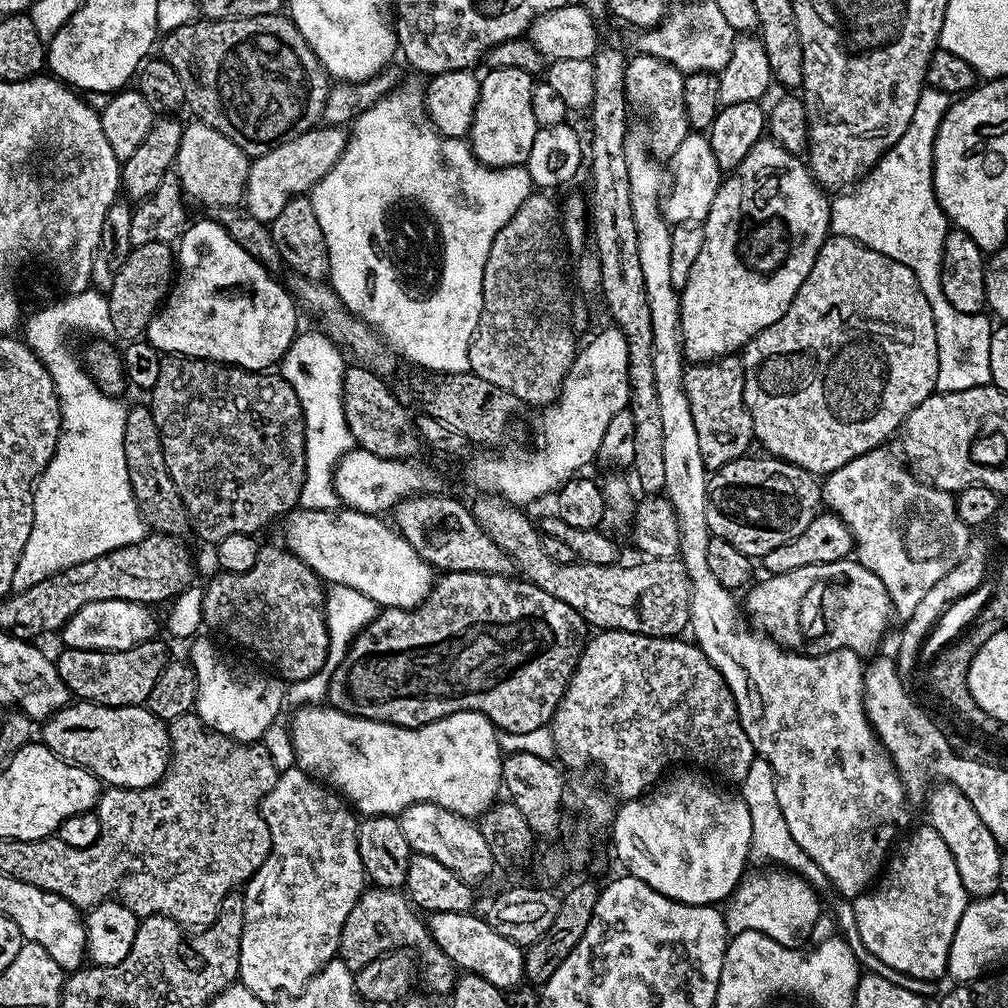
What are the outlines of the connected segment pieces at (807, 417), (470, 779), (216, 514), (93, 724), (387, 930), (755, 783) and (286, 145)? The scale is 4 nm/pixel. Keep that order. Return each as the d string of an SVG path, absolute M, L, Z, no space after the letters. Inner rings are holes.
M835 234L829 235L818 250L814 266L810 266L810 274L806 274L806 282L798 290L798 294L790 302L786 314L778 318L766 330L762 330L745 344L742 349L744 362L744 401L752 419L752 434L757 445L765 448L769 457L785 460L788 464L796 464L802 470L823 478L829 472L846 466L854 458L867 452L873 452L885 443L884 439L892 431L903 425L904 419L920 405L920 403L936 391L935 379L938 378L938 342L936 341L934 314L930 303L926 302L926 294L922 294L920 284L914 274L902 262L894 262L894 258L886 258L886 254L878 254L878 250L870 250L865 244L859 244L854 238L846 238Z
M305 706L301 707L296 714L297 716L292 720L292 752L296 755L295 763L304 772L307 772L309 776L331 785L343 799L345 796L358 811L364 812L360 814L363 814L365 817L399 817L400 813L404 812L410 806L414 806L418 802L425 800L431 804L442 806L451 812L457 812L460 816L480 818L497 803L498 797L496 795L501 795L504 761L502 759L502 751L500 752L500 744L496 741L498 729L496 725L491 724L480 712L455 712L446 718L435 720L421 728L400 728L396 724L383 724L380 720L368 720L364 716L351 716L331 706Z
M161 355L158 382L154 382L150 393L150 407L154 414L154 422L158 426L158 434L162 438L162 450L166 458L166 470L170 470L170 478L174 478L174 486L178 486L178 494L188 511L191 531L197 532L212 546L220 543L222 538L230 534L259 533L259 528L267 526L271 520L279 521L287 517L299 505L302 494L302 482L306 478L306 438L304 437L304 411L298 402L298 394L286 382L283 376L268 370L249 370L226 364L218 364L215 360L199 360L193 356Z
M72 702L43 721L42 728L42 743L54 755L93 772L101 782L114 788L149 788L157 784L172 758L167 723L146 706L108 708L104 704Z
M365 887L358 898L354 910L343 920L342 934L340 935L340 950L338 958L346 962L350 969L357 970L366 966L370 961L378 959L396 949L411 950L418 957L418 972L424 975L424 984L429 993L451 993L456 984L458 969L455 964L442 954L428 932L427 923L420 920L421 913L410 903L403 891L394 888Z
M754 759L750 762L750 770L746 778L738 785L738 794L746 802L746 810L750 810L750 850L749 857L756 860L760 866L779 866L781 869L795 872L797 876L803 876L813 888L817 890L829 887L826 874L813 862L803 850L794 842L790 830L786 826L786 818L782 818L782 806L778 806L778 790L774 770L770 762L762 759Z
M317 126L308 132L298 134L298 138L290 138L274 150L255 157L248 166L248 181L244 187L243 207L249 216L258 218L262 223L271 225L280 219L286 202L294 196L311 193L312 187L327 174L342 158L344 147L348 145L350 136L340 128L324 128Z

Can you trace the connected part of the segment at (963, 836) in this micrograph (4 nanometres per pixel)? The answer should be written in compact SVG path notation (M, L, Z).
M940 782L937 788L928 796L927 823L946 842L950 854L954 854L954 866L958 866L958 878L962 878L962 886L967 890L969 897L993 896L1001 891L1000 884L1000 852L1001 845L997 844L994 834L986 830L986 822L978 818L978 810L970 806L970 798L962 794L950 783Z

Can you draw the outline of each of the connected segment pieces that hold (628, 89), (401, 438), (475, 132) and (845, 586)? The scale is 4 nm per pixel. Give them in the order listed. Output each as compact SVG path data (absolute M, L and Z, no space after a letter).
M636 54L624 66L624 94L633 105L641 104L648 111L646 143L651 155L661 162L671 161L674 150L682 146L690 131L686 106L682 103L685 73L679 72L662 58Z
M348 366L344 369L344 421L350 430L355 447L364 448L378 458L406 460L415 457L422 448L416 434L413 417L408 417L400 400L384 385L385 377L363 366Z
M494 68L483 73L478 106L467 139L473 154L488 168L527 165L536 137L536 119L530 106L534 76L516 68Z
M849 558L846 560L839 560L838 562L826 562L825 564L819 564L818 566L802 566L802 570L794 570L790 574L782 574L781 576L769 575L768 580L764 580L753 583L751 587L747 589L746 595L748 595L748 608L746 604L746 616L749 621L759 631L763 632L765 636L775 640L777 644L781 644L783 648L787 648L793 652L802 652L805 656L824 656L828 652L833 652L839 648L849 648L857 652L861 658L867 657L867 652L875 653L876 647L880 644L880 639L884 636L884 631L888 628L888 623L894 620L894 613L892 610L892 603L890 602L890 594L886 590L886 586L882 582L882 578L878 578L878 574L874 574L870 570L866 570L866 566L862 566L860 561L855 558Z

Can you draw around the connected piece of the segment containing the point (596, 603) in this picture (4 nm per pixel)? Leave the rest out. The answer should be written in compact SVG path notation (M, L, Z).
M489 495L484 500L471 501L472 516L482 530L502 550L519 570L523 579L554 594L558 602L566 602L584 619L585 625L596 630L637 632L647 636L676 638L689 627L692 587L686 566L678 558L670 560L641 559L641 564L620 568L619 563L597 564L554 562L540 545L542 533L527 516L523 507L510 504L500 496Z

